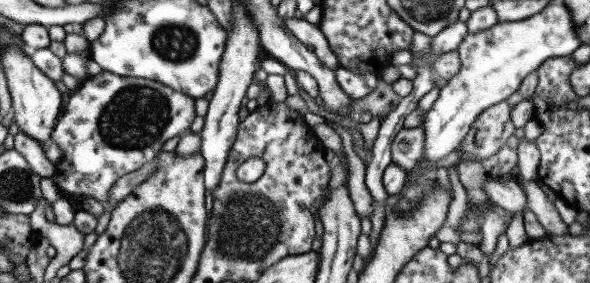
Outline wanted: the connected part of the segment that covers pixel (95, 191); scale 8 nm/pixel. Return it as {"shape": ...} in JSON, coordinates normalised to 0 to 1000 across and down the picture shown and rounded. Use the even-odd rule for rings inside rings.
{"shape":[[[176,247],[164,265],[151,269],[151,276],[139,286],[136,304],[119,329],[115,364],[107,378],[105,410],[102,410],[100,428],[90,452],[86,473],[88,502],[93,502],[107,541],[105,562],[93,580],[93,611],[86,622],[86,633],[102,668],[105,700],[120,700],[120,714],[132,714],[136,721],[134,739],[139,735],[139,710],[149,707],[149,700],[163,700],[163,707],[171,717],[181,714],[188,682],[188,664],[195,657],[198,636],[205,622],[234,601],[242,580],[247,580],[264,558],[264,551],[271,541],[271,530],[275,530],[278,498],[288,495],[288,488],[295,488],[295,481],[302,481],[308,473],[308,466],[317,466],[322,456],[322,438],[325,438],[332,406],[331,350],[295,318],[280,297],[264,290],[263,283],[200,269],[197,261],[190,261],[190,254]]]}

